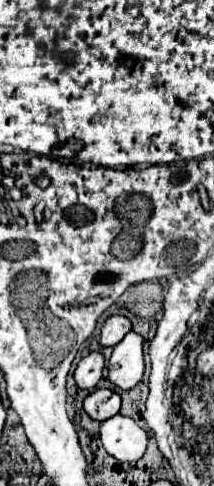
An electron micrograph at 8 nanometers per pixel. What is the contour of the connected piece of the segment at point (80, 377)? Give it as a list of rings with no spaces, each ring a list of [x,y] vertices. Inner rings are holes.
[[[90,352],[88,356],[84,356],[74,372],[76,384],[84,390],[94,390],[98,380],[102,378],[102,370],[104,370],[104,356],[100,352]]]

